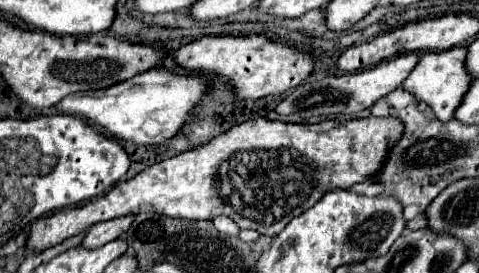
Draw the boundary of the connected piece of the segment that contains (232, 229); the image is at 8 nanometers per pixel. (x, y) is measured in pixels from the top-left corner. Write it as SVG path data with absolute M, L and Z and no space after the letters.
M225 215L213 219L213 225L215 225L215 229L217 229L219 233L225 233L225 235L239 235L237 223L233 223L233 219L229 219L229 217L225 217Z

